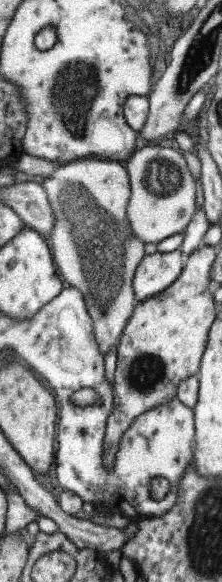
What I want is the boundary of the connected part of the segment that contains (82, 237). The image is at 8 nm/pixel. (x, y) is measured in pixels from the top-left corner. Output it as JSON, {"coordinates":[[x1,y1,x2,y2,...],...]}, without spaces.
{"coordinates":[[94,159,59,162,51,174,37,179,47,194,47,202,55,216,51,234,46,237,56,272,65,286,81,292,87,314,92,320,97,350,105,355,118,341,125,323,131,316,137,300,133,294,132,278,137,264,143,258,144,242,129,230,125,216,129,200,129,179,122,162]]}

